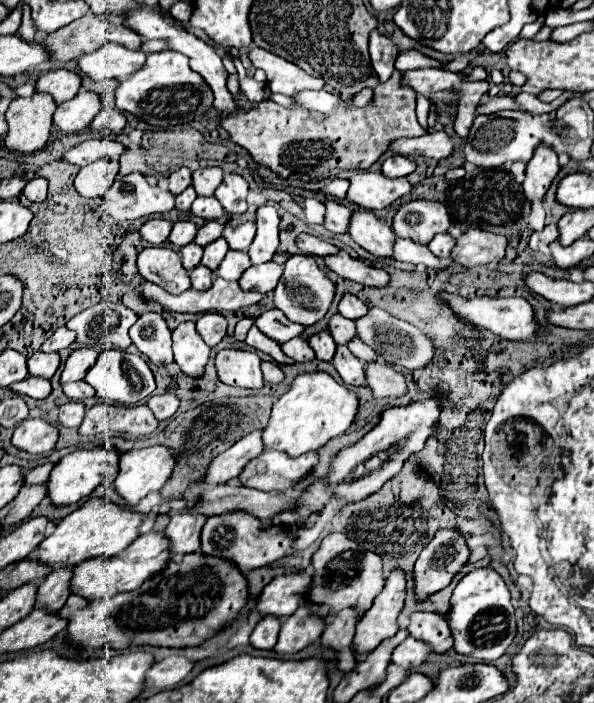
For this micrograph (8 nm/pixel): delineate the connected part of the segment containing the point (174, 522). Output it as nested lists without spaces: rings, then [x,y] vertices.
[[[176,512],[166,526],[164,536],[170,542],[170,560],[180,562],[184,554],[200,550],[200,530],[206,520],[196,520],[196,516],[188,516],[188,512]]]

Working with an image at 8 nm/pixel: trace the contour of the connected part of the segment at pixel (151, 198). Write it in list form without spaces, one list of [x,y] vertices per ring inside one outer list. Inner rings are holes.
[[[142,174],[118,176],[104,196],[106,212],[122,220],[138,220],[152,214],[164,214],[174,208],[174,196],[168,190],[160,190],[150,184]]]

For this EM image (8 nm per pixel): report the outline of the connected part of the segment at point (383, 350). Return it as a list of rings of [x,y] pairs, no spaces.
[[[370,308],[370,312],[364,318],[356,320],[356,328],[360,340],[368,344],[372,350],[376,350],[376,354],[380,354],[388,364],[398,364],[408,370],[420,370],[426,368],[434,358],[434,342],[430,340],[430,336],[426,336],[420,328],[400,318],[394,318],[392,314],[380,308]]]

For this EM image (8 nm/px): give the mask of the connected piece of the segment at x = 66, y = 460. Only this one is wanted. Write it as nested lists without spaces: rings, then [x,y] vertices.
[[[94,448],[94,450],[76,450],[68,456],[64,456],[56,468],[50,472],[48,478],[48,498],[52,506],[68,506],[74,504],[86,496],[90,496],[96,486],[100,486],[102,482],[112,482],[116,472],[118,472],[118,450],[114,448]]]

